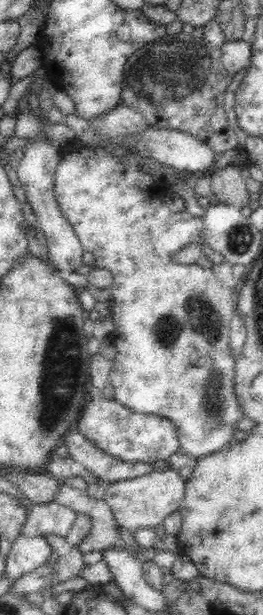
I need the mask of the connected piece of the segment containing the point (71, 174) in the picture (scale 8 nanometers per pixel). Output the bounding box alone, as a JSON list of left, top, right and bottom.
[54,104,243,460]

